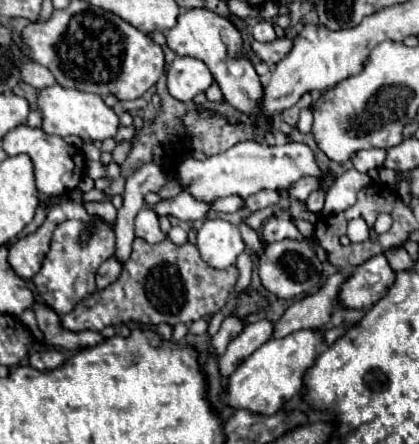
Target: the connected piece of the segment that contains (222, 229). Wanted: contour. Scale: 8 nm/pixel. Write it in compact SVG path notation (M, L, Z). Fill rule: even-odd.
M215 218L205 220L197 230L197 248L211 268L227 268L235 264L237 256L245 250L245 244L235 224Z

